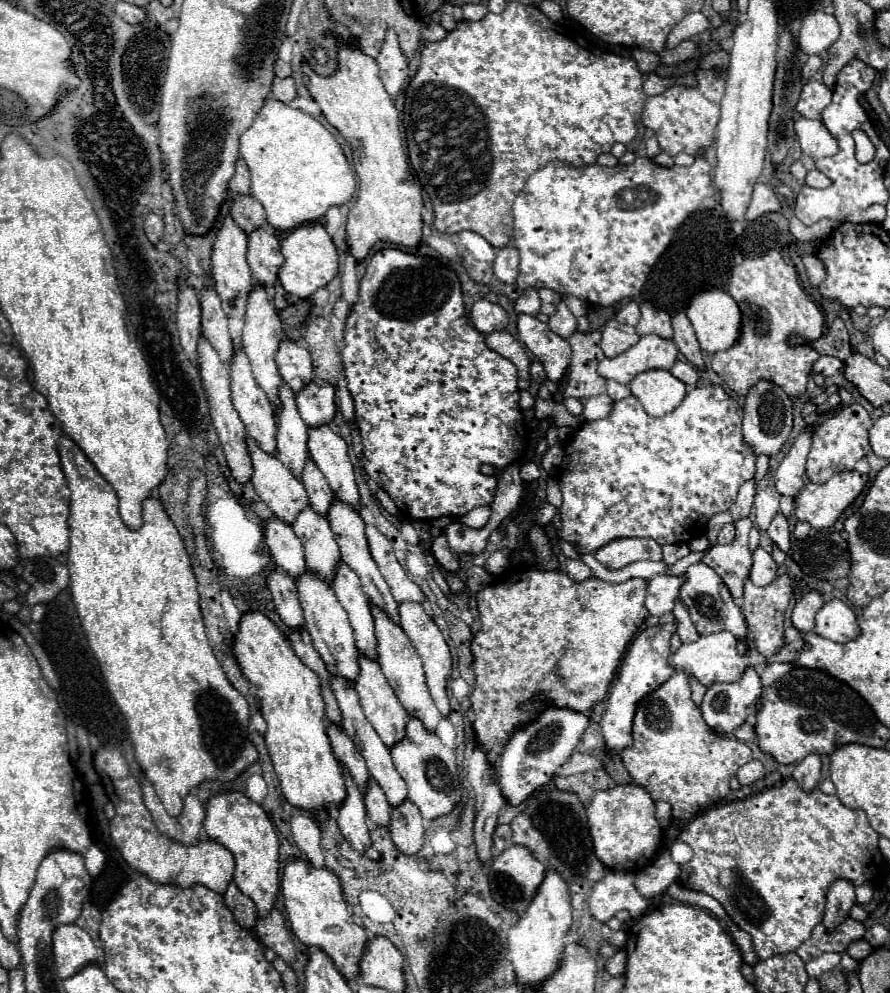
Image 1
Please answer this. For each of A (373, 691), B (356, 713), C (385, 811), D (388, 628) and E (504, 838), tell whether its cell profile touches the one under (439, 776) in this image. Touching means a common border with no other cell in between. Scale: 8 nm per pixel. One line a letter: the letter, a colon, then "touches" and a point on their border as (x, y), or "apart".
A: touches (404, 733)
B: touches (399, 773)
C: apart
D: touches (422, 724)
E: apart

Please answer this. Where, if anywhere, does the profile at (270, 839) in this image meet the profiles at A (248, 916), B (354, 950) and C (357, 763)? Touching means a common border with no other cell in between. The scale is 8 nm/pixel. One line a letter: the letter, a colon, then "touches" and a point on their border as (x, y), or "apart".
A: touches (247, 896)
B: touches (280, 882)
C: apart

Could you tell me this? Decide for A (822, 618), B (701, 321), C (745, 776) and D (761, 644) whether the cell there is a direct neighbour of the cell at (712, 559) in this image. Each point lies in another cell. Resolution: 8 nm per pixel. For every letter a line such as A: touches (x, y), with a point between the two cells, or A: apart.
A: apart
B: apart
C: apart
D: touches (742, 587)

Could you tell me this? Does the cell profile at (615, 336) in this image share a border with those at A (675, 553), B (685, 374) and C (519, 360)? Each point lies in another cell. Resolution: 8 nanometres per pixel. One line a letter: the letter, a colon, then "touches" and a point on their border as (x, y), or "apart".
A: apart
B: apart
C: apart

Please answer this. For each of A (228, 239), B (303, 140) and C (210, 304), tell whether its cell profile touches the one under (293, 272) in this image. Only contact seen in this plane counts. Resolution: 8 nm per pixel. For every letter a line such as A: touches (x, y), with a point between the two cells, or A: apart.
A: apart
B: touches (298, 226)
C: apart

